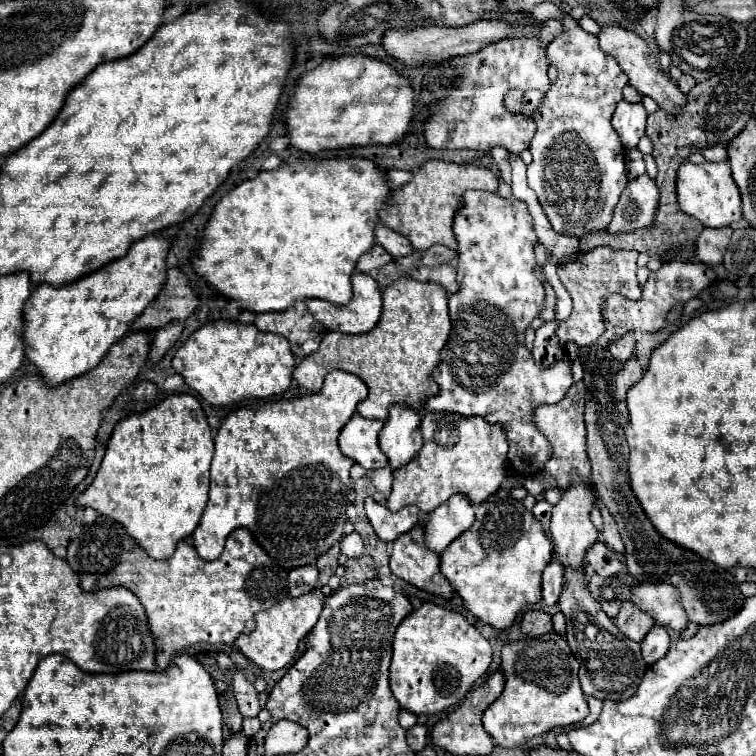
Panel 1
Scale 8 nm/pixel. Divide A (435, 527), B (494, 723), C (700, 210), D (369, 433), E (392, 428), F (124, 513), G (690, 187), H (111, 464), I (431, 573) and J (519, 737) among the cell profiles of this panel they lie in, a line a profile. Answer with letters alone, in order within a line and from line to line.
A
B J
C G
D
E
F H
I

